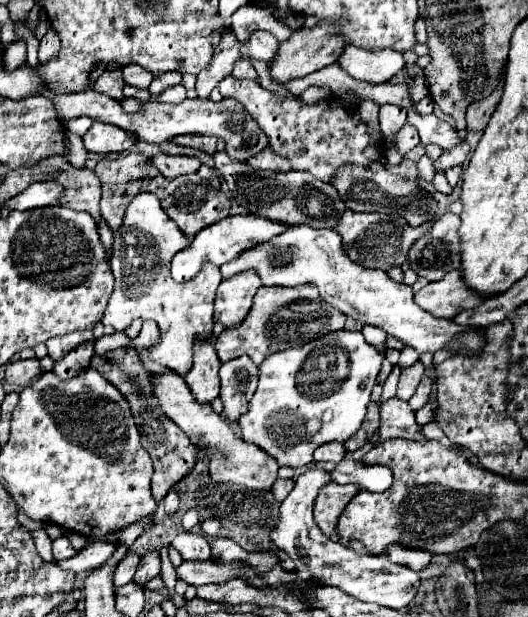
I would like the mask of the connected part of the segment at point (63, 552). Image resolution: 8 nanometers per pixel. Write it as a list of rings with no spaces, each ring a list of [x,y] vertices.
[[[58,537],[52,541],[52,553],[54,553],[54,561],[62,561],[62,559],[74,557],[76,549],[72,549],[72,545],[66,537]]]

